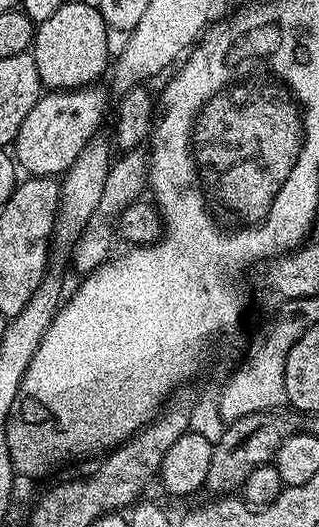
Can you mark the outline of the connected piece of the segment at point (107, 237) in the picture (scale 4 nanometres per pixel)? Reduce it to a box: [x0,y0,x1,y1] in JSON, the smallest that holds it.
[72,149,148,276]

